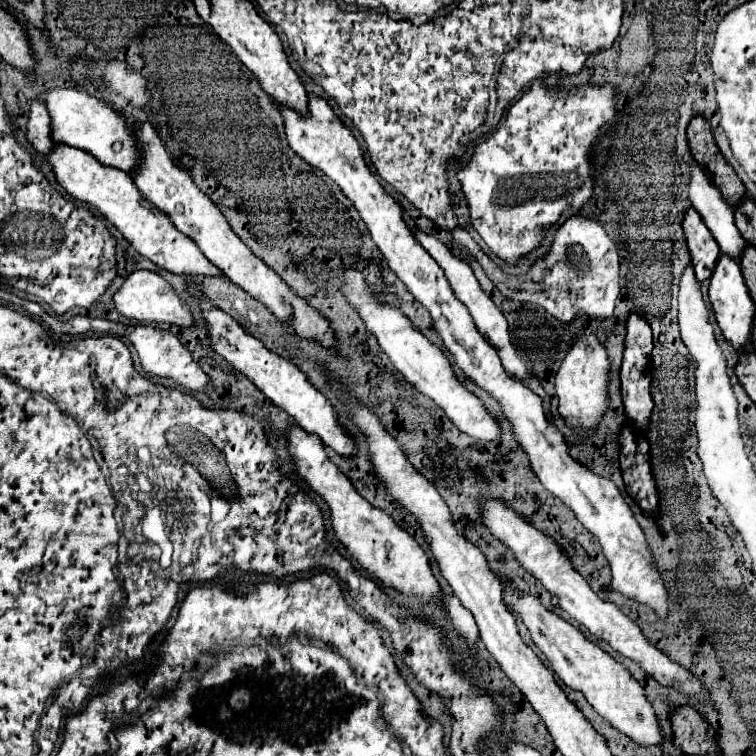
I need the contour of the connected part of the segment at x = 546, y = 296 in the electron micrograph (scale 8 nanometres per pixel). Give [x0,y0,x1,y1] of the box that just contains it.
[499,215,621,323]

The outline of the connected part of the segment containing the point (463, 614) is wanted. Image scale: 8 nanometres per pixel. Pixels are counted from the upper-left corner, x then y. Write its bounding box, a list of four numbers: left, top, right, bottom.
[445,595,479,643]

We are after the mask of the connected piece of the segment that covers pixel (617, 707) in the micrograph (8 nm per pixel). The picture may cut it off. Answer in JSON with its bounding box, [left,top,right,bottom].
[505,581,665,749]

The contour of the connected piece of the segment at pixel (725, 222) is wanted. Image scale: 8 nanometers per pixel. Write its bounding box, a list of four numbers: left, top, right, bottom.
[689,161,745,261]

